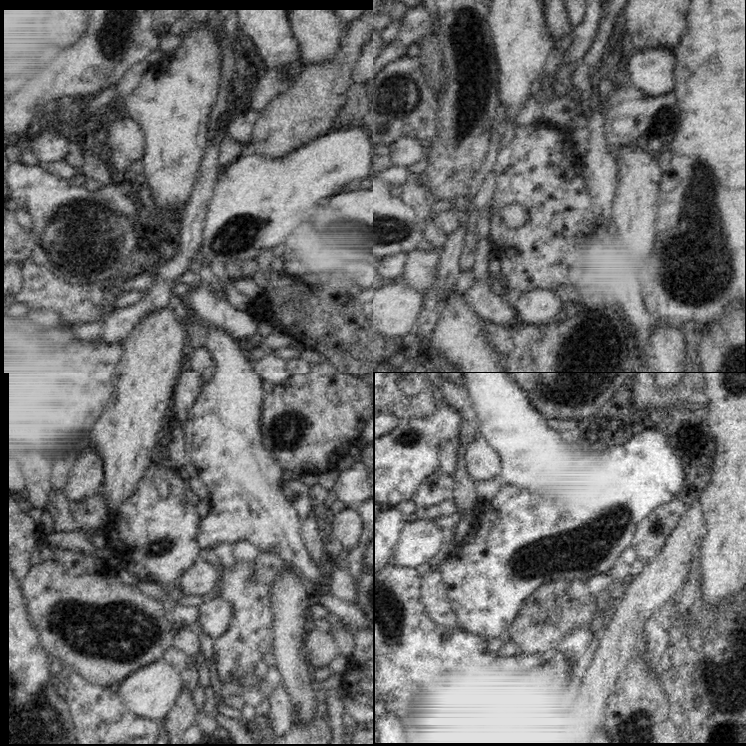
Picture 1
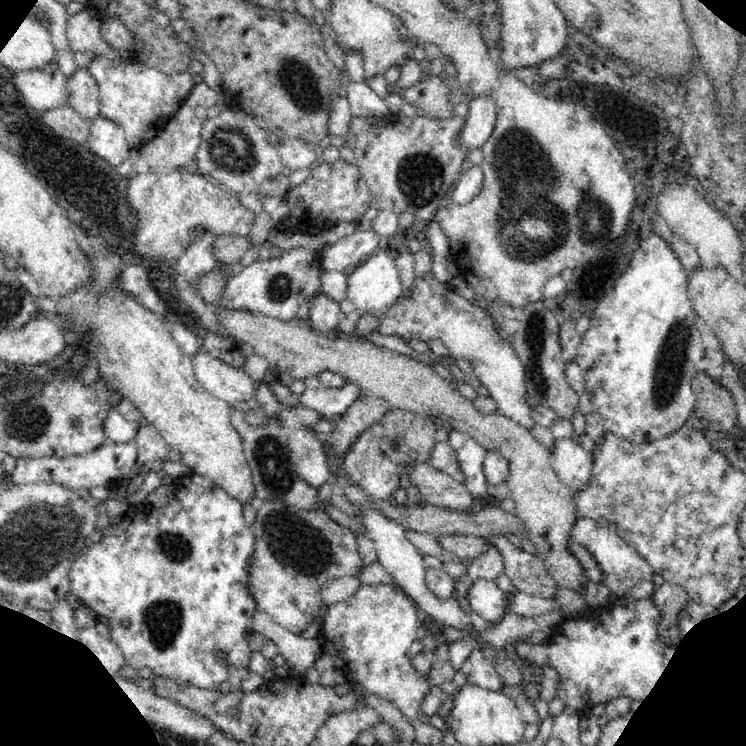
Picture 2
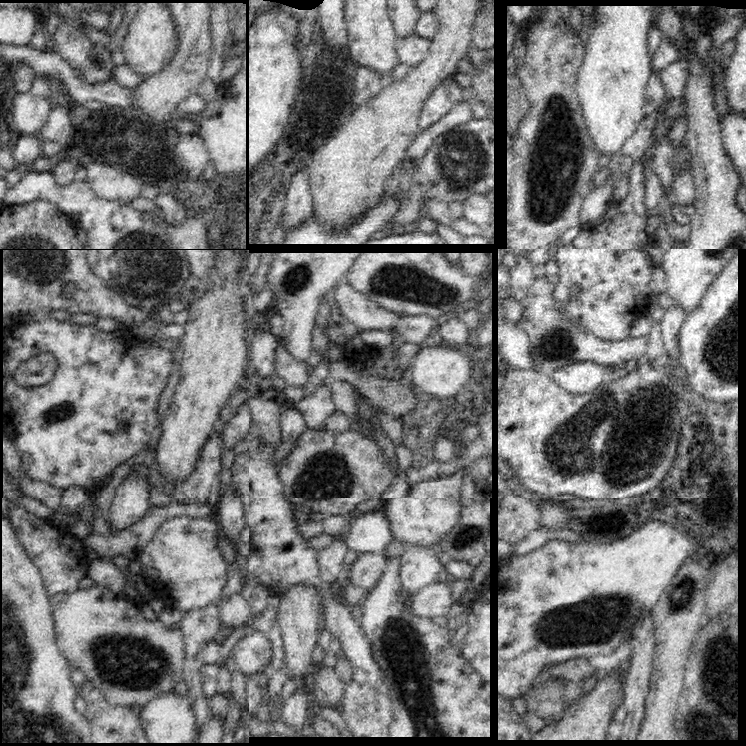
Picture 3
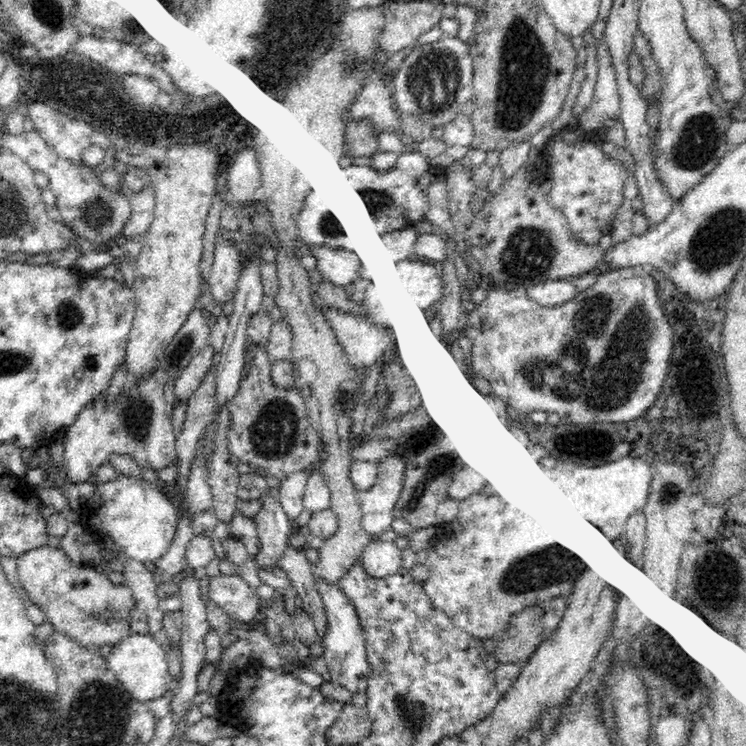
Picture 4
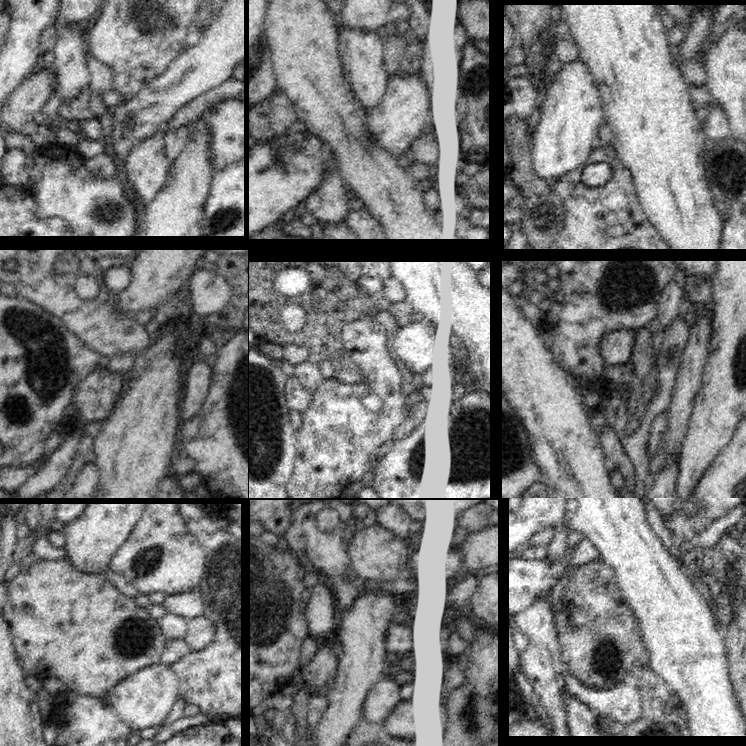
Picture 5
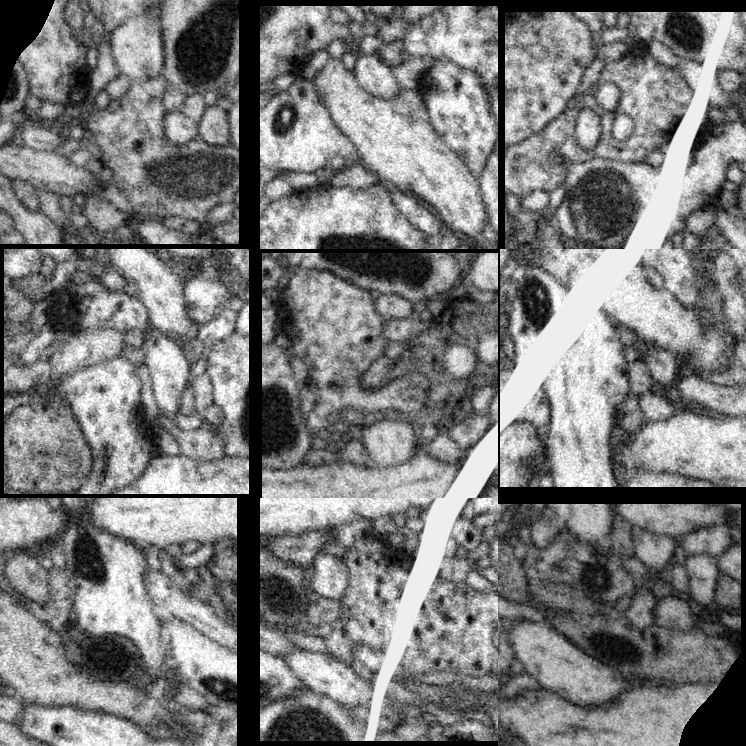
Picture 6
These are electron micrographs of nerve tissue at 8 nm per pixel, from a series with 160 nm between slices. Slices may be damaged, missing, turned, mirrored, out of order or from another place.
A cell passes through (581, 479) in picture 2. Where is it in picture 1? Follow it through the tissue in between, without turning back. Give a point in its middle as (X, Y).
(420, 540)

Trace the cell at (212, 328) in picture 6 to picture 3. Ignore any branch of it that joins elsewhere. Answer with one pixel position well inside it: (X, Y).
(449, 728)

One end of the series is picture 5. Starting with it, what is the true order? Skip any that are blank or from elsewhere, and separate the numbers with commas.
5, 6, 1, 3, 4, 2

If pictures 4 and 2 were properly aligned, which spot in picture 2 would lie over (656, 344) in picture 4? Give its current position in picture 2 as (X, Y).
(580, 130)

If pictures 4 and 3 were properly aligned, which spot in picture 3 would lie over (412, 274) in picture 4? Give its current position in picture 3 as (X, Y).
(433, 358)

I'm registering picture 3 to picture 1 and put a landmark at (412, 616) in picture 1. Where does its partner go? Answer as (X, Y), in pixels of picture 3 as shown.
(434, 667)

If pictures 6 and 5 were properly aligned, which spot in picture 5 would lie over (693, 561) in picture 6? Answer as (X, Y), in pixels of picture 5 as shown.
(390, 6)

